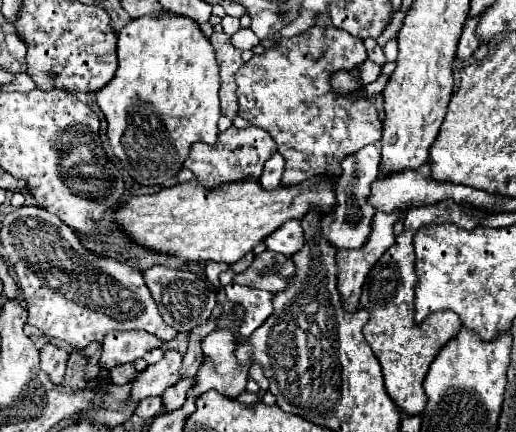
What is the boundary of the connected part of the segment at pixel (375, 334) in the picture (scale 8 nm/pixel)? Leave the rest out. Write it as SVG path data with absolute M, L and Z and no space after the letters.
M446 200L430 206L410 208L404 218L404 232L396 236L396 244L384 252L384 256L374 264L370 270L364 286L362 286L362 298L360 306L370 314L368 324L364 326L364 338L368 340L370 348L374 350L376 358L382 364L384 372L384 384L388 390L388 396L396 404L396 408L404 416L418 416L426 408L426 394L422 388L424 376L438 356L438 352L450 342L462 328L462 322L458 314L446 310L440 314L428 316L422 324L416 324L414 320L414 290L418 284L416 268L414 268L414 246L412 238L420 226L430 224L442 224L442 222L454 223L458 227L472 230L479 226L479 220L486 212L474 210L470 206L448 206Z

